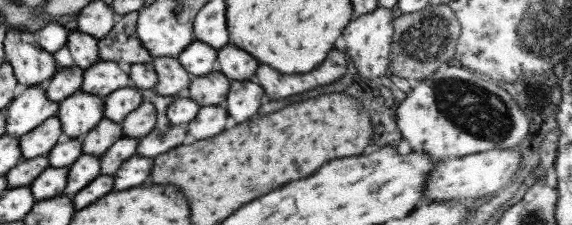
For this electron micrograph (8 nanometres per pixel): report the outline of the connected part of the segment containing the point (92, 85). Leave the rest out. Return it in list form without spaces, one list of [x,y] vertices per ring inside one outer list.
[[[98,59],[83,71],[79,91],[104,97],[112,91],[127,87],[128,80],[125,67],[112,61]]]

